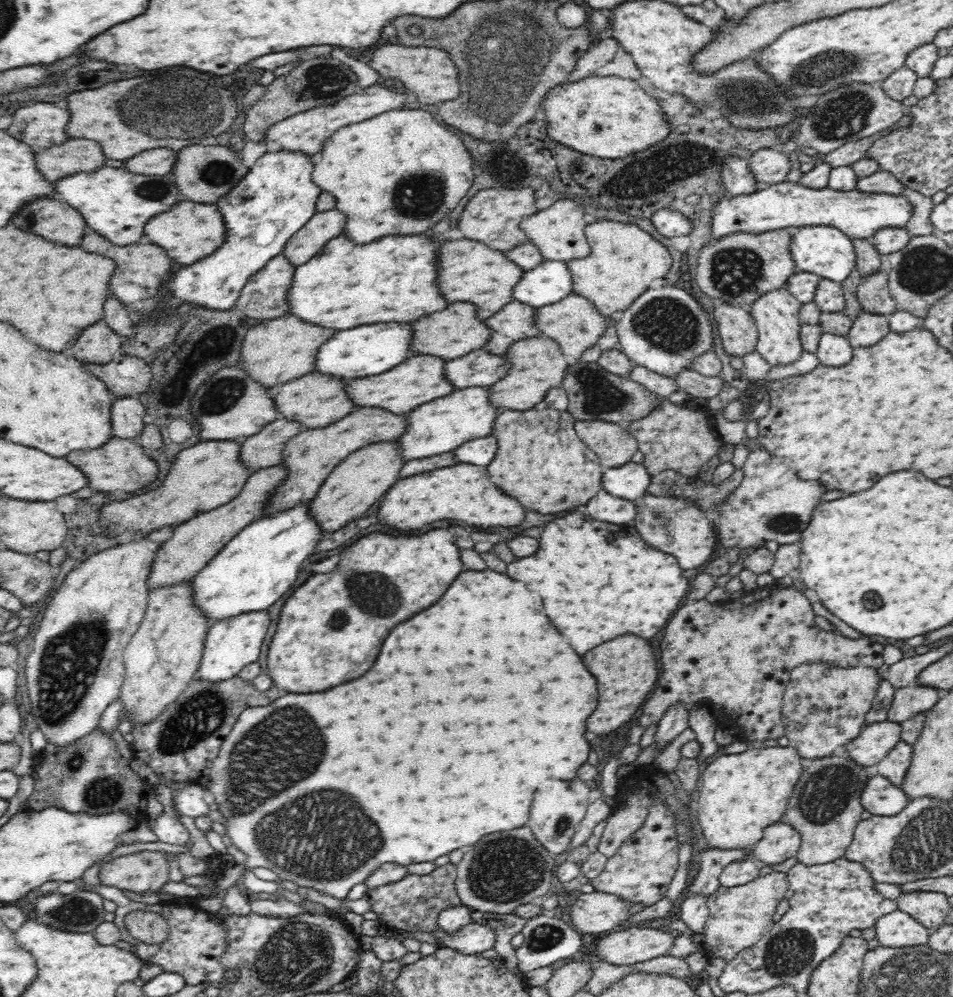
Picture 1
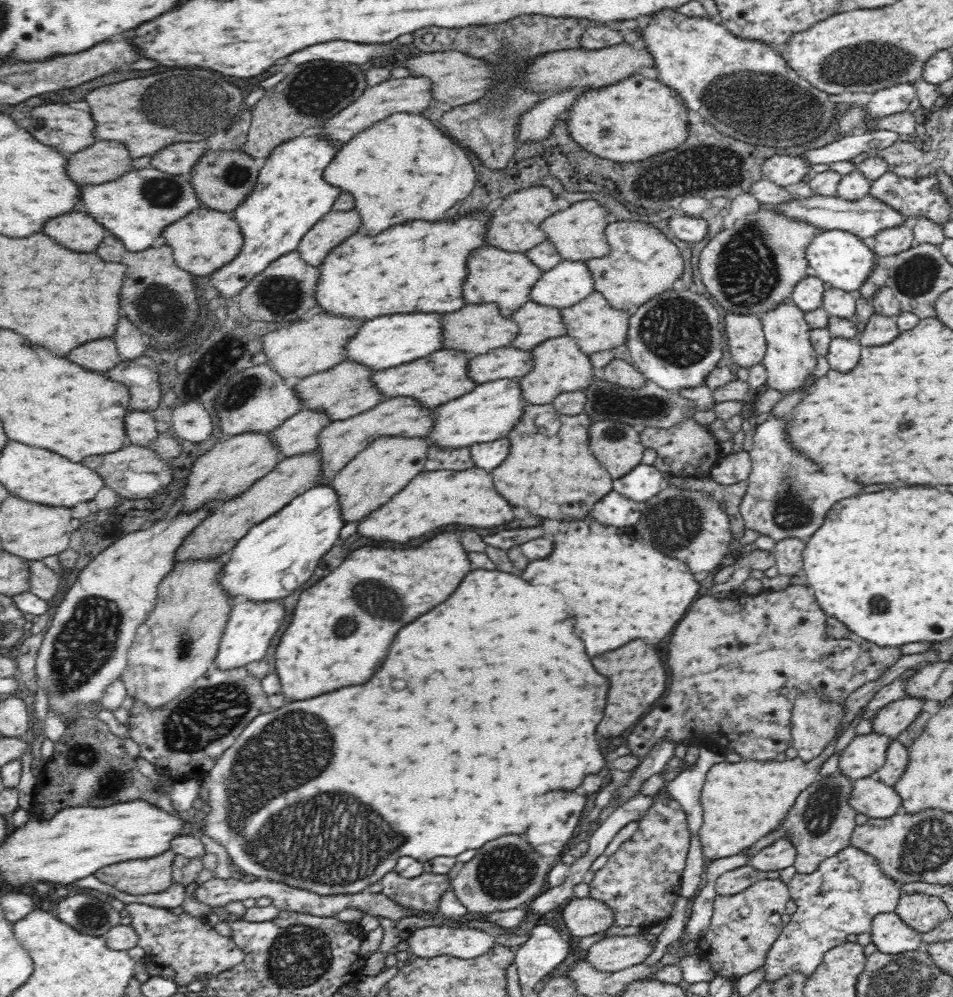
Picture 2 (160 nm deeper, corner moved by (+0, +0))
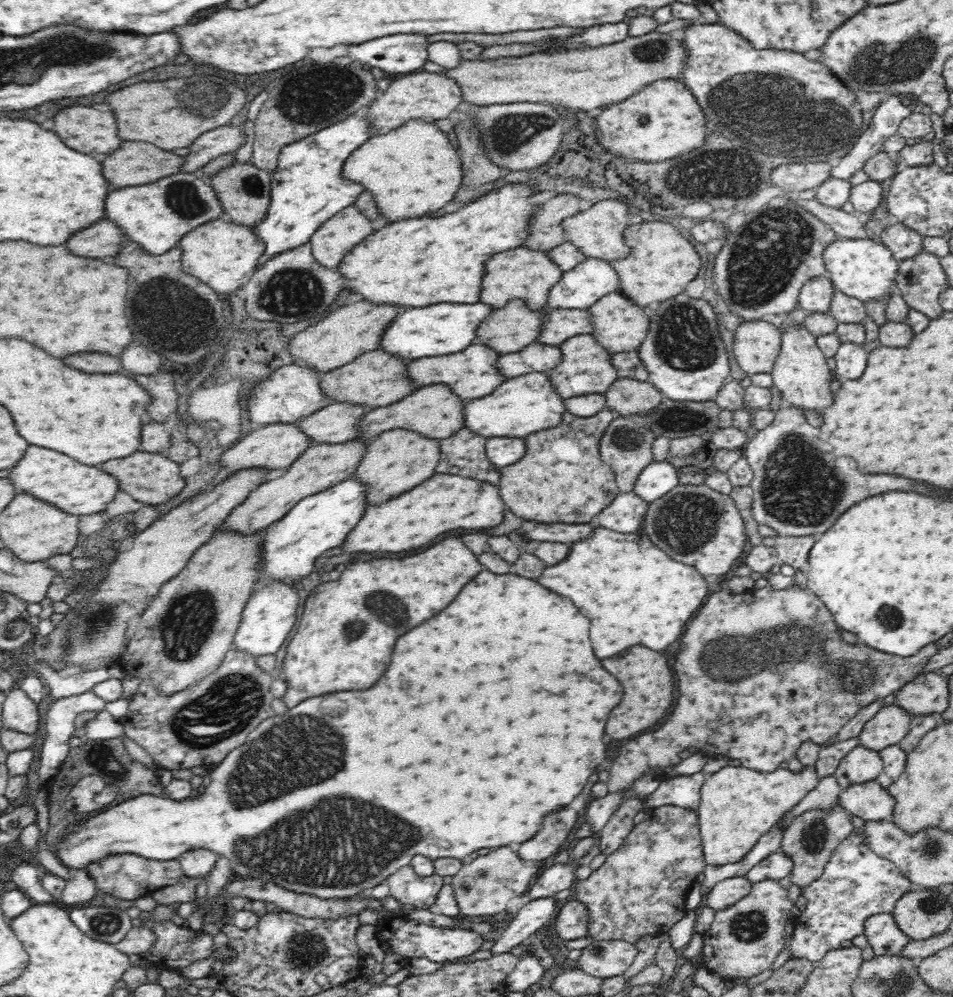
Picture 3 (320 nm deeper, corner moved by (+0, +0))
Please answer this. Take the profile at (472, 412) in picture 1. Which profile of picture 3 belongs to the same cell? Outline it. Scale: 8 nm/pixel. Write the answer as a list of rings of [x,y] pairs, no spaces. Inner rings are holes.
[[[547,372],[530,374],[507,379],[494,392],[479,399],[467,401],[464,407],[465,427],[476,435],[486,439],[493,437],[526,438],[533,432],[557,427],[563,423],[563,416],[568,413],[562,398],[549,379]]]

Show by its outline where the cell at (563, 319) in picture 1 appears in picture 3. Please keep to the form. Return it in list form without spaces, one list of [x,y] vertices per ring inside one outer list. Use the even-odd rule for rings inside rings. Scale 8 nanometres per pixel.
[[[620,292],[598,300],[589,308],[589,313],[595,328],[593,335],[612,353],[636,351],[646,338],[650,324],[650,306],[636,305]]]

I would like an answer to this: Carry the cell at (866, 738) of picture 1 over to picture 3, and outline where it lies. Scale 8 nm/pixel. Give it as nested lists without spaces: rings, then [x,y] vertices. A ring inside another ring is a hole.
[[[858,745],[842,758],[835,778],[841,788],[845,789],[850,785],[876,781],[882,770],[883,762],[879,753]]]

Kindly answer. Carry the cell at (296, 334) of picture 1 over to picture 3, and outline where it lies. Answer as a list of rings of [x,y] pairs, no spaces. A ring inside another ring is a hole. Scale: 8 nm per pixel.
[[[366,300],[341,306],[316,325],[296,333],[287,344],[289,353],[295,358],[294,365],[315,368],[319,372],[340,368],[365,352],[381,348],[383,332],[387,326],[400,314],[400,308],[386,308],[378,304],[366,304]]]

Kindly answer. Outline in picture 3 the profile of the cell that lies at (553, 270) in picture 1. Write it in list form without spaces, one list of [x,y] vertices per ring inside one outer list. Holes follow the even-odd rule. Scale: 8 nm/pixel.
[[[588,257],[577,267],[564,272],[562,278],[550,289],[548,306],[552,309],[589,310],[604,296],[619,292],[619,276],[607,260]]]

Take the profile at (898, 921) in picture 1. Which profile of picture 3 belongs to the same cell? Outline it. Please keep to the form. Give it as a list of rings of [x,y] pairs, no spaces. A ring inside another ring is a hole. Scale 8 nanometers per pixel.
[[[890,913],[870,916],[864,921],[863,934],[872,946],[875,956],[898,955],[910,940],[908,935],[898,928]]]

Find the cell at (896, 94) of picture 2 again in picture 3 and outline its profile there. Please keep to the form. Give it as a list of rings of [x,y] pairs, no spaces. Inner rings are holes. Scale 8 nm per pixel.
[[[892,95],[887,102],[875,108],[872,123],[861,132],[854,146],[846,152],[846,156],[833,165],[832,177],[850,182],[857,172],[864,171],[868,160],[882,152],[886,140],[898,134],[899,124],[902,119],[910,116],[910,109],[908,103],[900,99],[900,95]]]

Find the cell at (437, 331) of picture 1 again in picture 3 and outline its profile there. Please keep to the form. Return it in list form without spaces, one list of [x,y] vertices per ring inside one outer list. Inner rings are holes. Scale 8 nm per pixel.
[[[521,299],[510,300],[510,304],[506,304],[499,309],[494,309],[490,316],[477,328],[476,344],[485,344],[499,352],[499,354],[508,354],[511,352],[520,352],[530,343],[536,343],[543,329],[543,320],[545,316],[552,310],[546,305],[541,310],[534,310],[526,305],[526,301]]]

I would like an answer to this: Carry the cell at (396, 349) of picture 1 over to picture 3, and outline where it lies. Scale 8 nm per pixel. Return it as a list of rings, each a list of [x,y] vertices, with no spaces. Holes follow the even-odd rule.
[[[434,304],[426,308],[408,308],[383,332],[381,349],[405,360],[429,356],[446,356],[460,352],[475,342],[477,328],[494,310],[493,306],[476,304]]]

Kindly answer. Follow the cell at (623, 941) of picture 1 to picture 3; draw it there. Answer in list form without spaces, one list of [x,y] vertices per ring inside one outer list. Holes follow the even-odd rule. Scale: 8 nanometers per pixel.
[[[593,940],[581,950],[576,968],[603,979],[610,978],[624,974],[633,963],[636,954],[636,945],[623,940]]]

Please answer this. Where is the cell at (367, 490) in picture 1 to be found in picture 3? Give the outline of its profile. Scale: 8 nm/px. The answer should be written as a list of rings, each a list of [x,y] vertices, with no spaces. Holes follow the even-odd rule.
[[[393,429],[382,432],[367,444],[366,454],[352,477],[369,486],[369,504],[380,504],[434,476],[440,457],[438,440],[418,435],[409,429]]]

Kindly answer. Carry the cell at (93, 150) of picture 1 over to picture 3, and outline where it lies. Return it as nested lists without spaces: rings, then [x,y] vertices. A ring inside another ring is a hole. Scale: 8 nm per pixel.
[[[124,142],[110,156],[106,156],[102,160],[102,172],[112,186],[118,186],[117,189],[122,189],[152,184],[162,178],[182,174],[184,173],[184,164],[186,164],[186,157],[178,156],[177,153],[154,146],[154,144]]]

